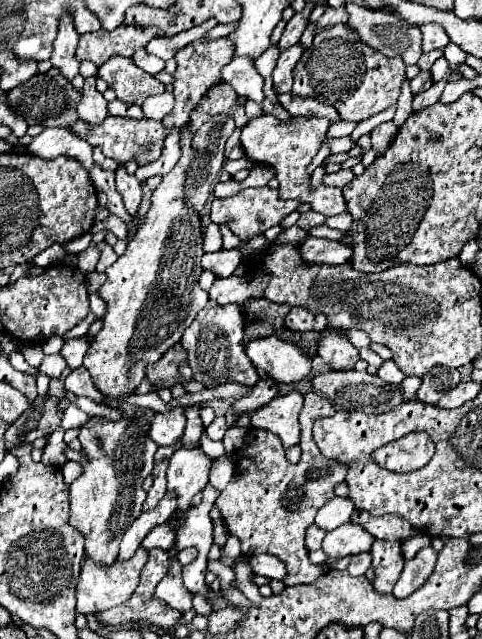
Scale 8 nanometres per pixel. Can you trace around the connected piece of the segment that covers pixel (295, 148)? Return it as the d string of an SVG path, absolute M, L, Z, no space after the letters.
M263 113L251 119L241 129L241 147L245 151L245 157L249 157L253 163L267 165L275 171L275 177L279 181L279 199L297 199L301 203L309 203L313 211L325 217L333 217L345 211L343 193L339 187L329 187L324 184L313 189L307 167L317 155L329 125L331 123L325 117L291 117L289 121L281 121L275 115Z

